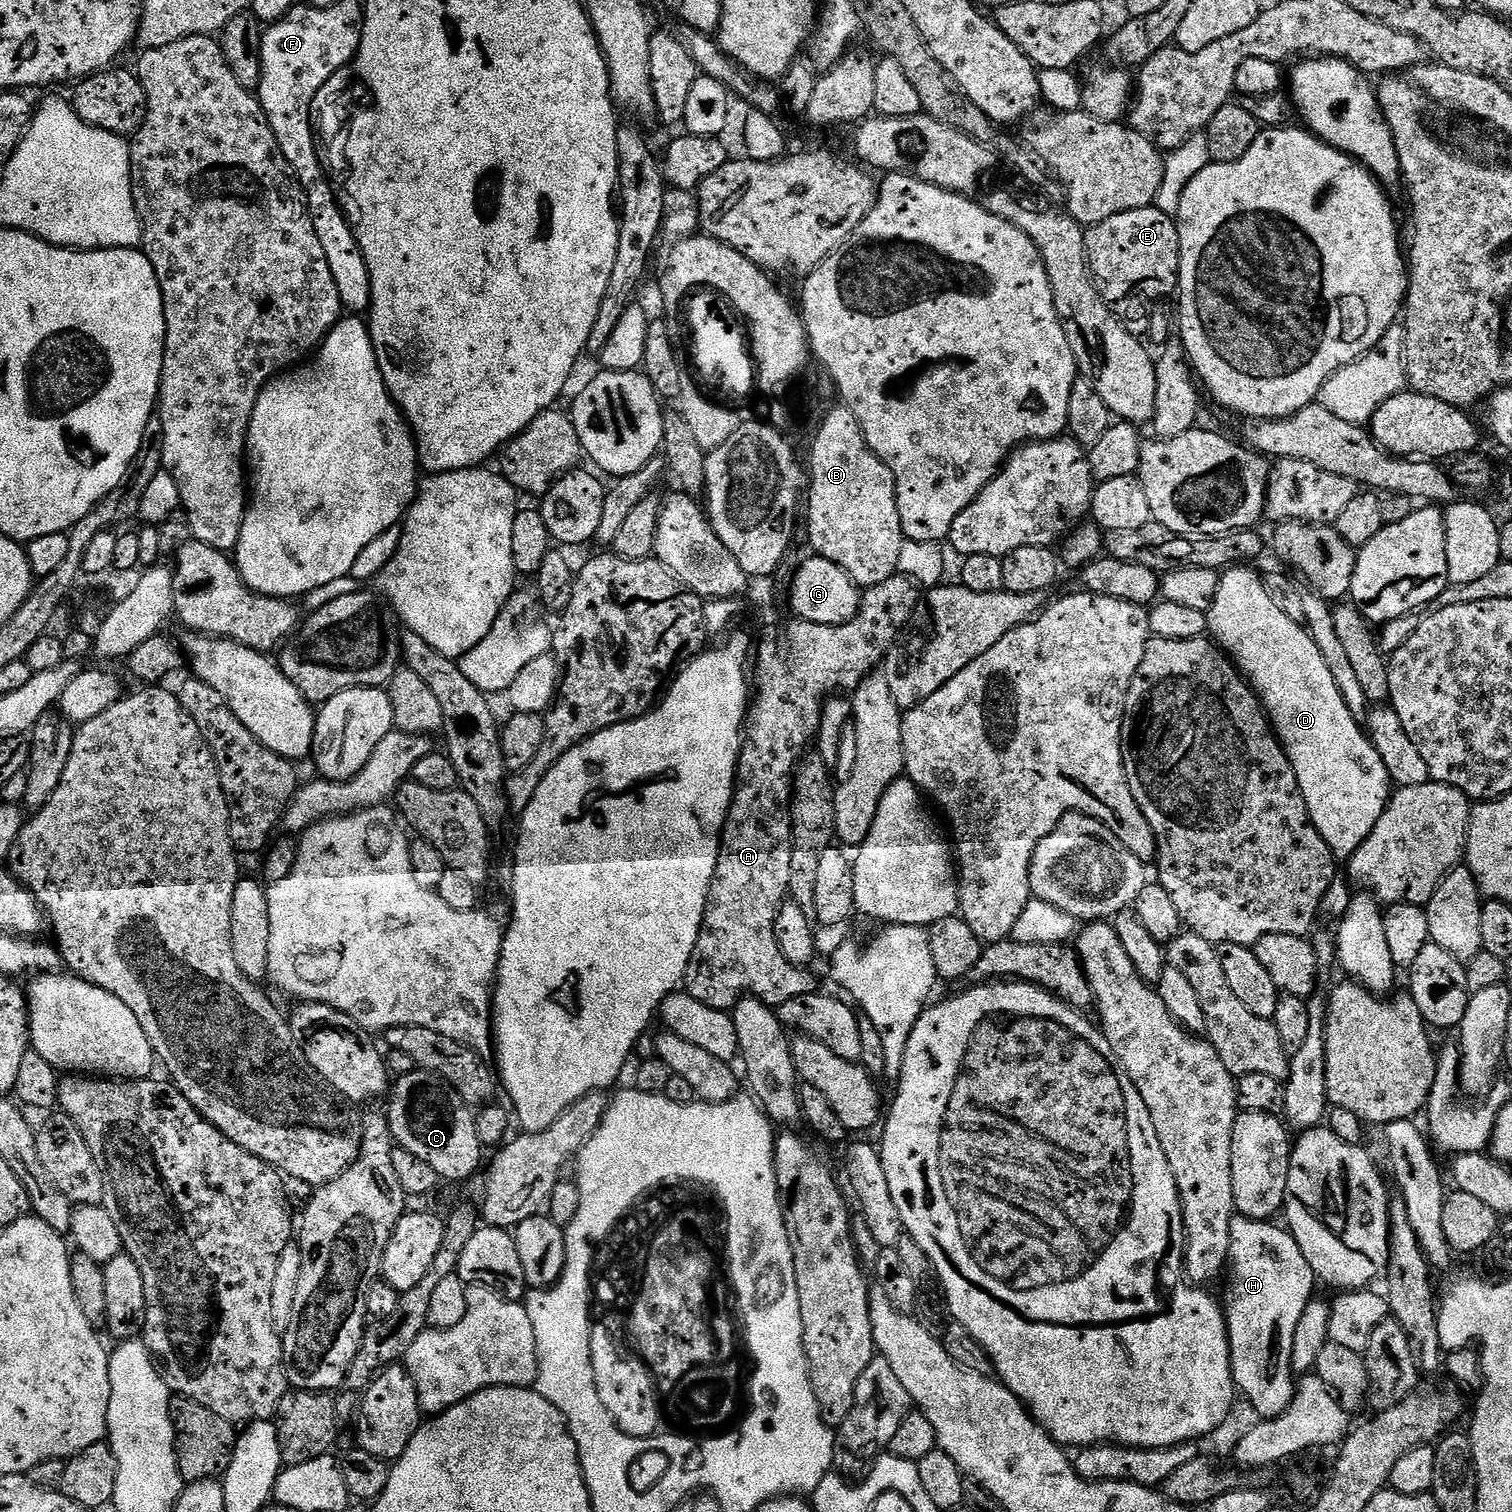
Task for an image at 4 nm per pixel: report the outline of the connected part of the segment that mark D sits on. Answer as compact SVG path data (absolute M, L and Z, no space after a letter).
M1237 566L1221 575L1214 602L1206 613L1207 631L1219 651L1231 661L1237 673L1256 693L1317 836L1321 837L1333 857L1351 858L1356 855L1370 830L1374 830L1388 804L1390 788L1382 779L1386 774L1384 763L1375 751L1367 750L1361 756L1356 753L1352 745L1352 724L1348 721L1349 709L1336 687L1335 678L1323 654L1316 648L1311 635L1301 625L1295 624L1270 597L1269 592L1267 594L1260 586L1252 570L1248 566Z

